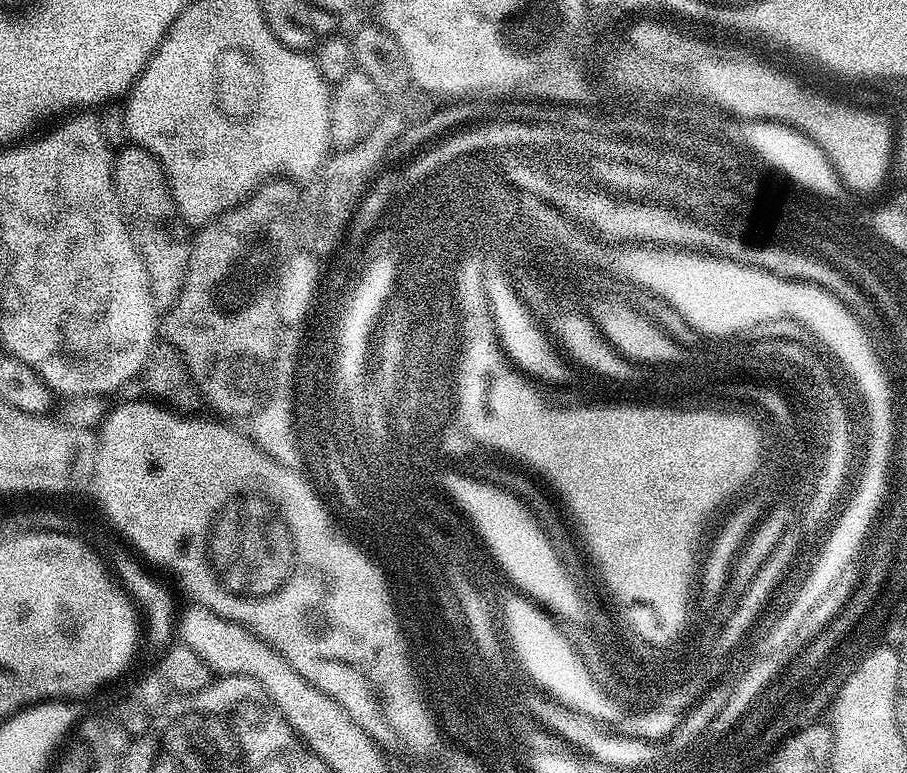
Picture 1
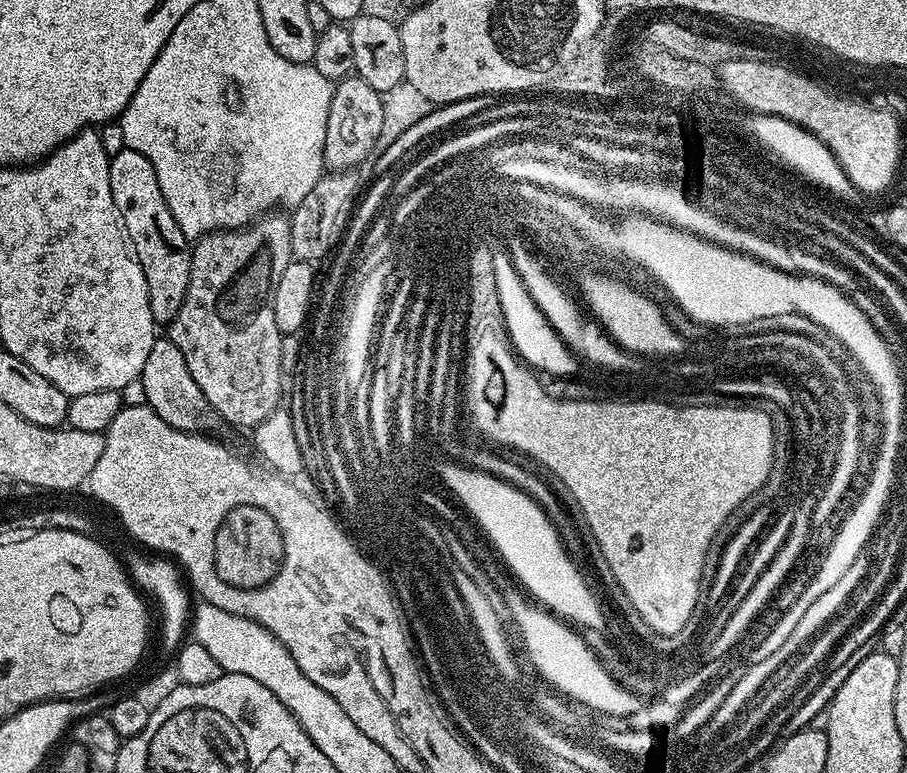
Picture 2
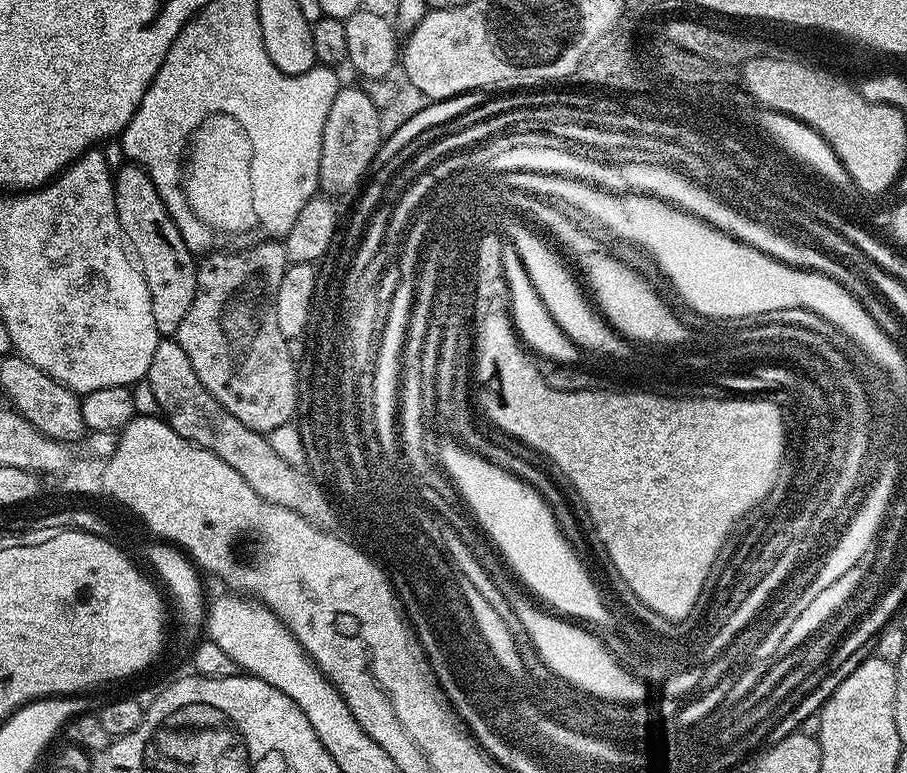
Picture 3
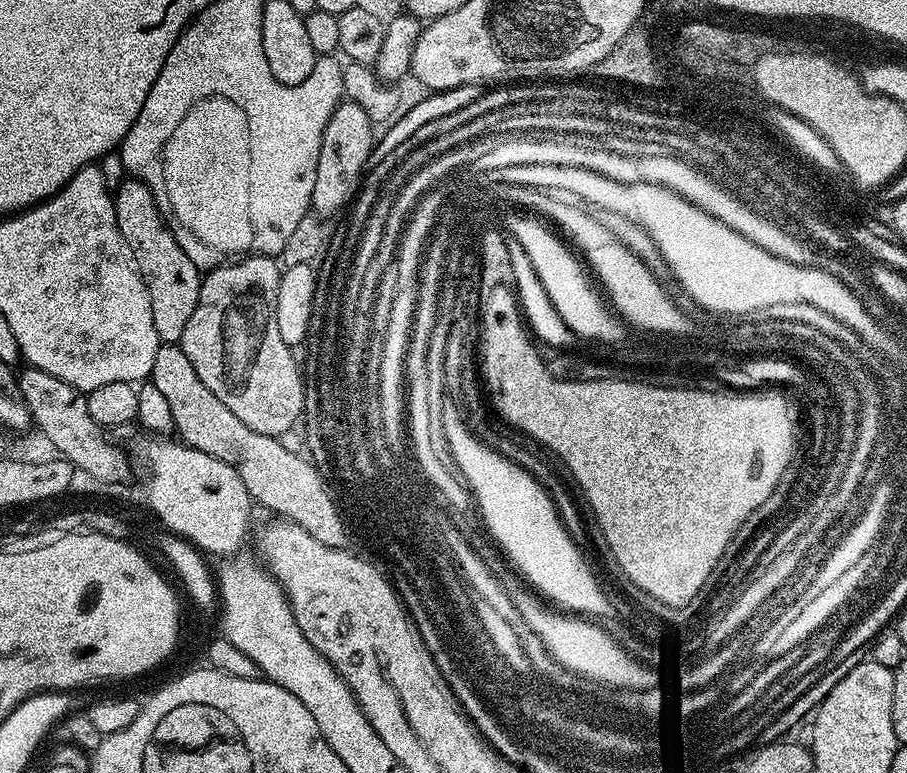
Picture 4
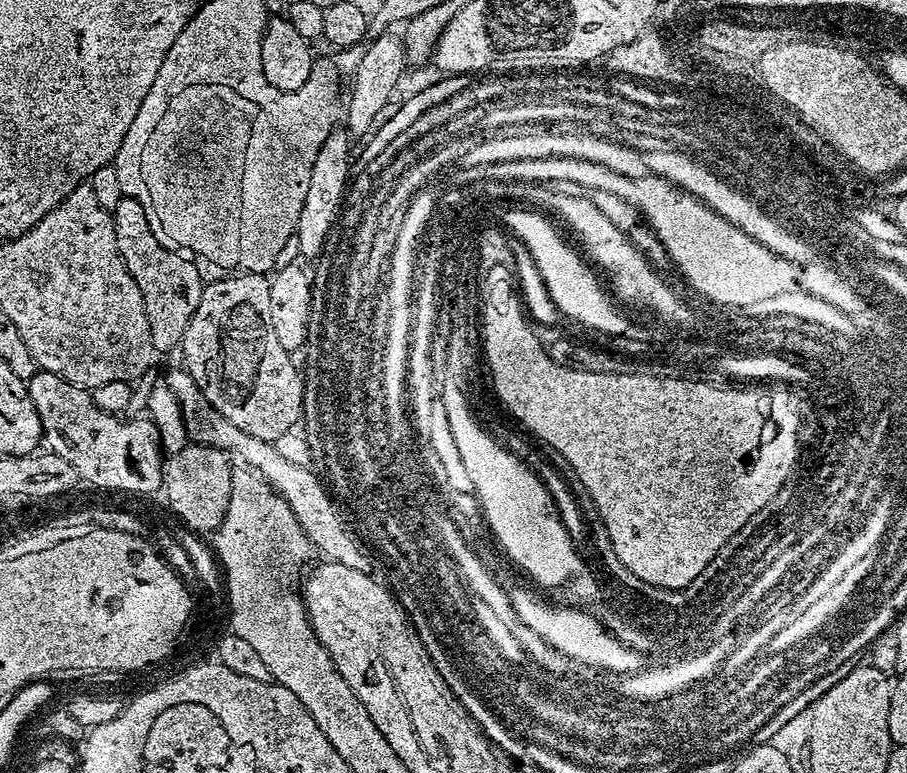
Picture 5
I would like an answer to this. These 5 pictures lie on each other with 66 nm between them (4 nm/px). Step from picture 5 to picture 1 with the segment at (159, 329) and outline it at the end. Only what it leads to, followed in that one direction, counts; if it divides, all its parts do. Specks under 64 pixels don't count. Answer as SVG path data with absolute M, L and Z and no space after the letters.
M125 146L115 153L112 161L112 177L116 187L116 197L120 211L132 231L132 241L146 266L150 282L150 298L157 313L169 312L178 302L182 282L188 265L188 246L190 243L186 225L177 212L176 204L169 192L169 182L164 168L158 159L137 146Z

